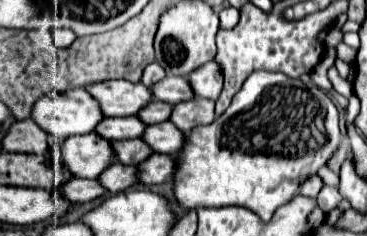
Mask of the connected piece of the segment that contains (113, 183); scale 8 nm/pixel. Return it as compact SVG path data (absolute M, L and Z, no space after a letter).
M111 164L111 168L107 168L107 172L103 172L103 176L99 176L99 182L111 192L111 194L119 194L135 184L139 184L139 170L137 166L125 166L125 164Z

